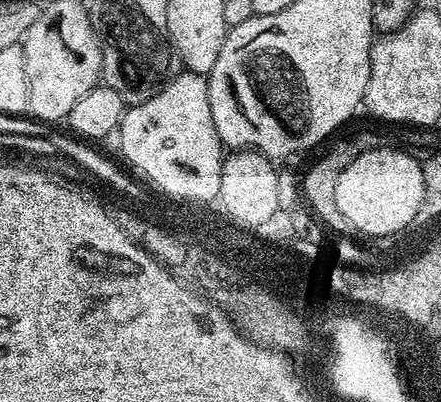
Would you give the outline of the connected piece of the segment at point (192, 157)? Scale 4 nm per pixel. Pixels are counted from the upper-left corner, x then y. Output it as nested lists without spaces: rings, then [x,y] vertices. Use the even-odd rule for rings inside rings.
[[[189,70],[183,74],[173,74],[150,101],[125,110],[118,128],[120,151],[158,190],[173,195],[176,201],[204,205],[220,194],[226,151],[214,129],[207,78]]]

